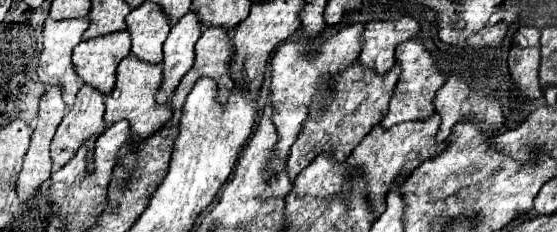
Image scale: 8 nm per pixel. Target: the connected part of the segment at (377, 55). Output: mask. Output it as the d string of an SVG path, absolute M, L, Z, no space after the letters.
M400 16L396 20L374 20L364 28L364 46L360 62L384 74L394 64L394 50L400 42L416 36L420 24L414 16Z

